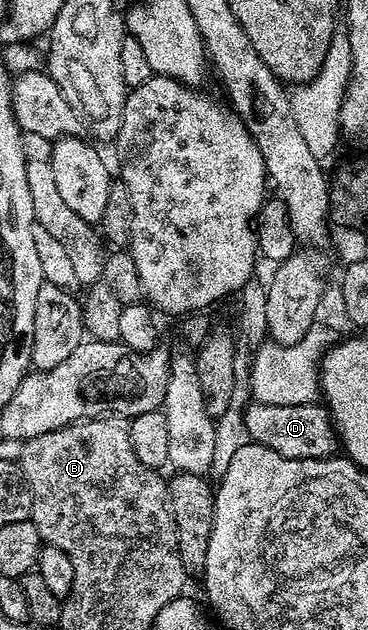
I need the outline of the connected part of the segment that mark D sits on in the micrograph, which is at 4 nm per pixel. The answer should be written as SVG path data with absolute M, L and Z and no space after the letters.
M251 401L245 409L250 439L288 458L332 458L338 453L339 439L333 418L324 405L263 404Z

